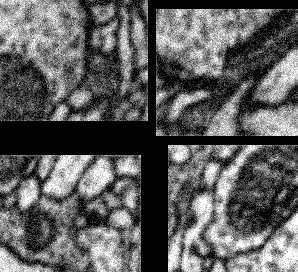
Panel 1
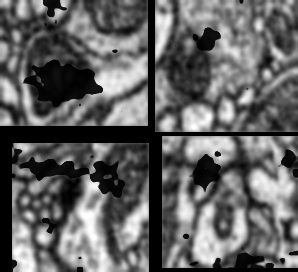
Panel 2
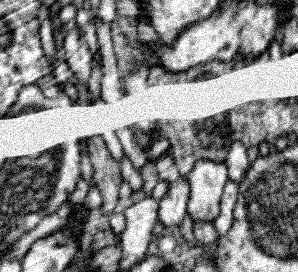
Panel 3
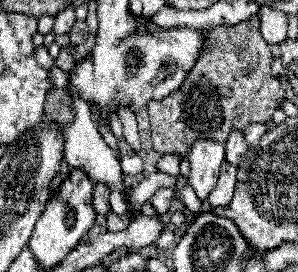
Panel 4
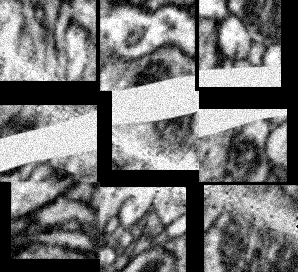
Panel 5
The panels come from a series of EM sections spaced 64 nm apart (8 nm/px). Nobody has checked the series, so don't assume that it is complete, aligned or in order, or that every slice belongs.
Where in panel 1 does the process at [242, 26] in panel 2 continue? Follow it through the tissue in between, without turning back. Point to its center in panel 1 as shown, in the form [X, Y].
[45, 233]

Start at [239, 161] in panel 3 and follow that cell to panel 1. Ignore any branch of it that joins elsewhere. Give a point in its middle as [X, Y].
[28, 191]

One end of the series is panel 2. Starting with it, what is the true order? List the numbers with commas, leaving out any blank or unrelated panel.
2, 4, 5, 3, 1

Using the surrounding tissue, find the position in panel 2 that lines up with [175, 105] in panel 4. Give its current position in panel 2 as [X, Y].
[162, 70]

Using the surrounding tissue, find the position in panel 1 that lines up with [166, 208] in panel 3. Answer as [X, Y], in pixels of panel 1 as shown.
[109, 167]

